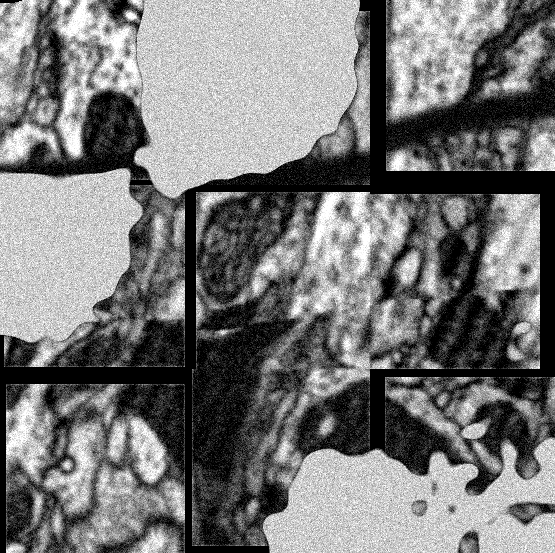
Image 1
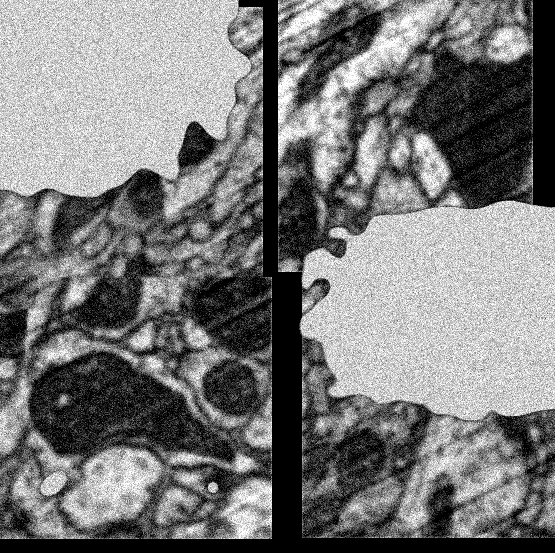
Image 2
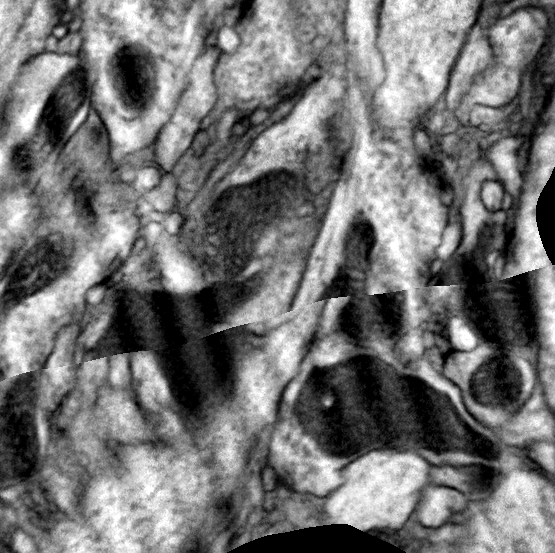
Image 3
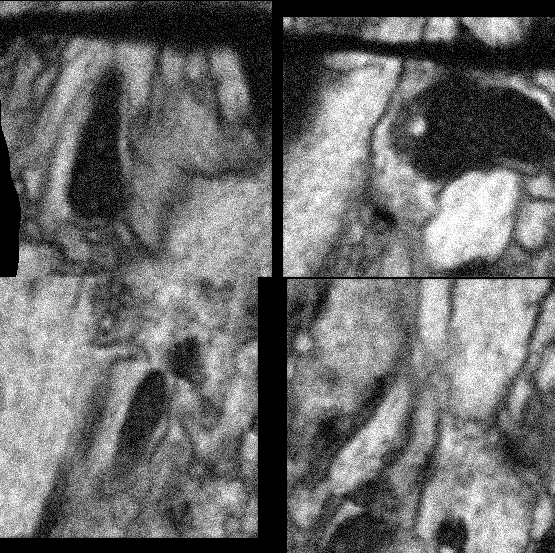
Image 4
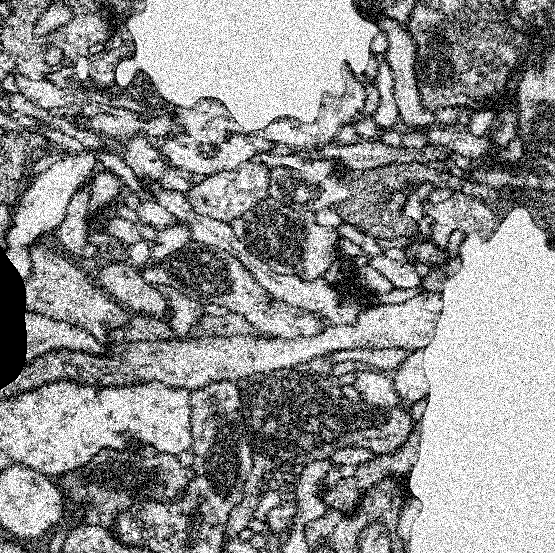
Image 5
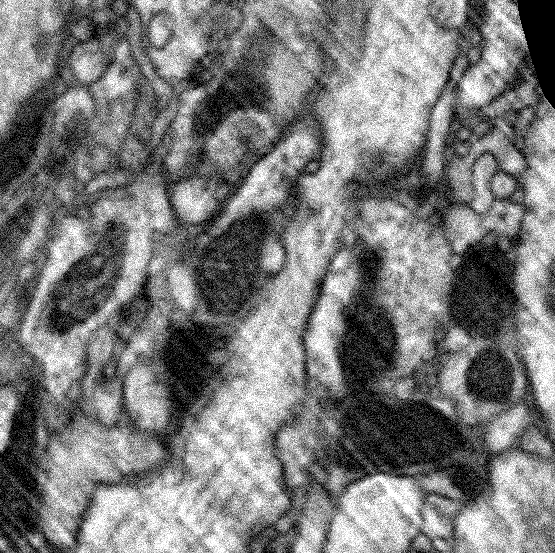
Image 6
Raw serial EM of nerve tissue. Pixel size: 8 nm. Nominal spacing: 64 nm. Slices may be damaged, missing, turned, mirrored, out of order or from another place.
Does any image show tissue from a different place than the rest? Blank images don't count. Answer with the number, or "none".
5

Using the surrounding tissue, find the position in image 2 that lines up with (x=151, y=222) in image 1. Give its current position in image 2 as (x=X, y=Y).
(x=220, y=270)

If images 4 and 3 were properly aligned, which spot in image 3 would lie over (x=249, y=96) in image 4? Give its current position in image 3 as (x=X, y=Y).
(x=168, y=385)

